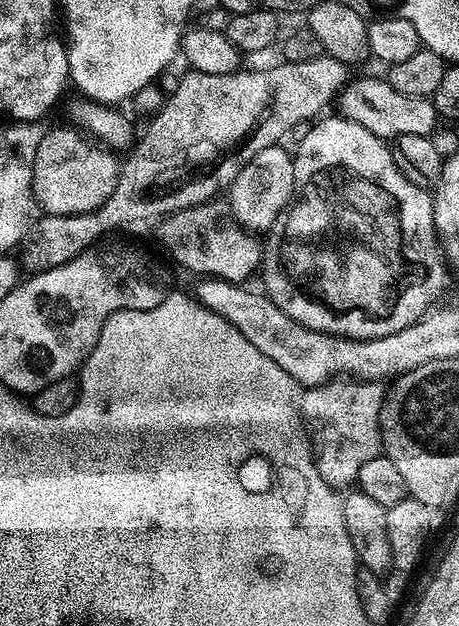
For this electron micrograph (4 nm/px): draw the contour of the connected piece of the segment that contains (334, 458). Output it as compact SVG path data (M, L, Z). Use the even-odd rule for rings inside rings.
M335 379L322 385L311 385L301 394L300 408L303 422L312 434L318 470L322 478L333 489L339 491L353 486L360 473L360 467L383 452L382 448L382 406L386 403L387 390L381 389L377 381L359 379Z

